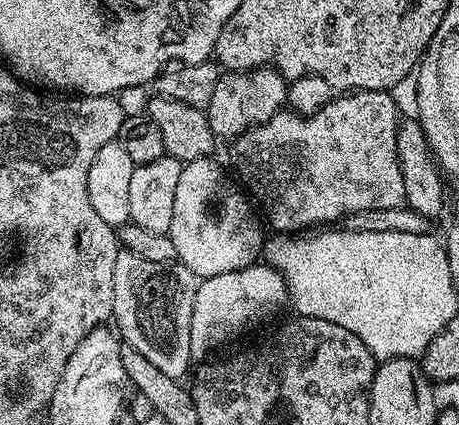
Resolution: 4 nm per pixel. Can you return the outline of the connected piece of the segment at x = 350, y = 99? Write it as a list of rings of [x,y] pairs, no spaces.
[[[385,90],[342,92],[331,97],[330,102],[315,114],[303,116],[283,108],[264,124],[254,126],[239,138],[233,139],[231,146],[234,147],[230,154],[238,169],[237,177],[264,218],[266,213],[265,221],[270,221],[278,229],[275,231],[306,232],[311,228],[337,223],[350,214],[363,212],[365,209],[396,208],[405,203],[404,176],[400,172],[400,160],[396,156],[396,132],[400,113],[398,114],[398,106],[394,103],[394,96]]]

